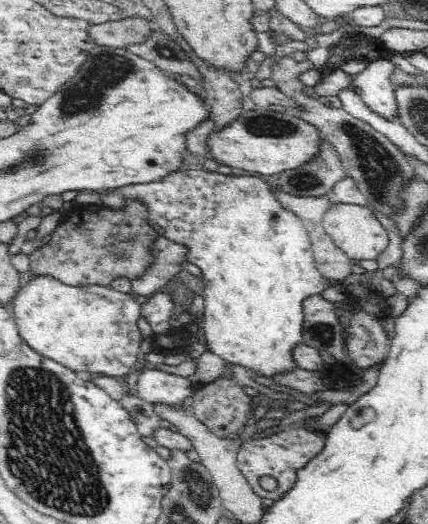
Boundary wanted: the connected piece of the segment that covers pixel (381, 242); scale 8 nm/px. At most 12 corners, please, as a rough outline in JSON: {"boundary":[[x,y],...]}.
{"boundary":[[330,203],[319,225],[350,259],[377,259],[388,243],[373,209]]}

